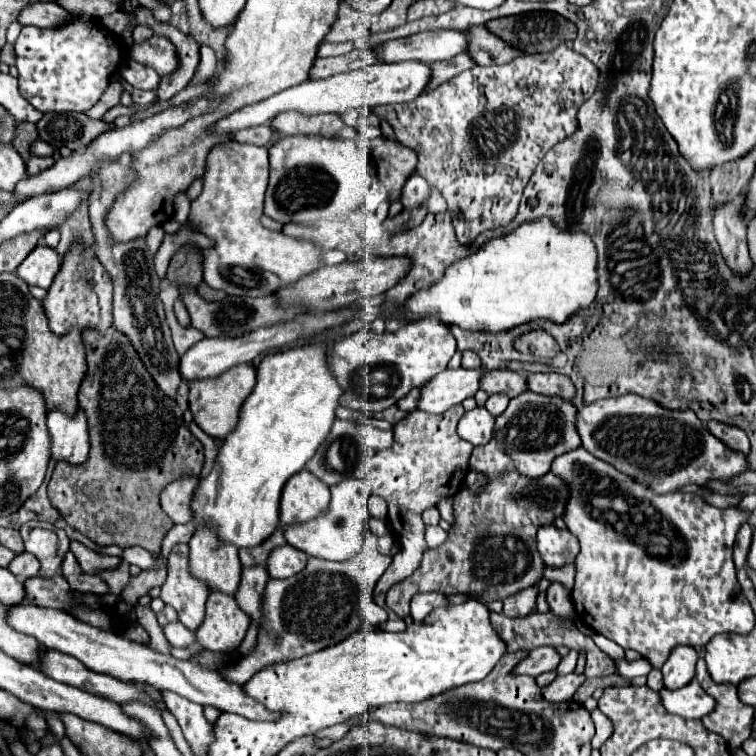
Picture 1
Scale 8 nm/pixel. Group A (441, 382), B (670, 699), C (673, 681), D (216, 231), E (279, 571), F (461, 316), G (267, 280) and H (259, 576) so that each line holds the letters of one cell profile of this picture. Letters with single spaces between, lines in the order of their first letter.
A
B
C
D G
E
F
H

